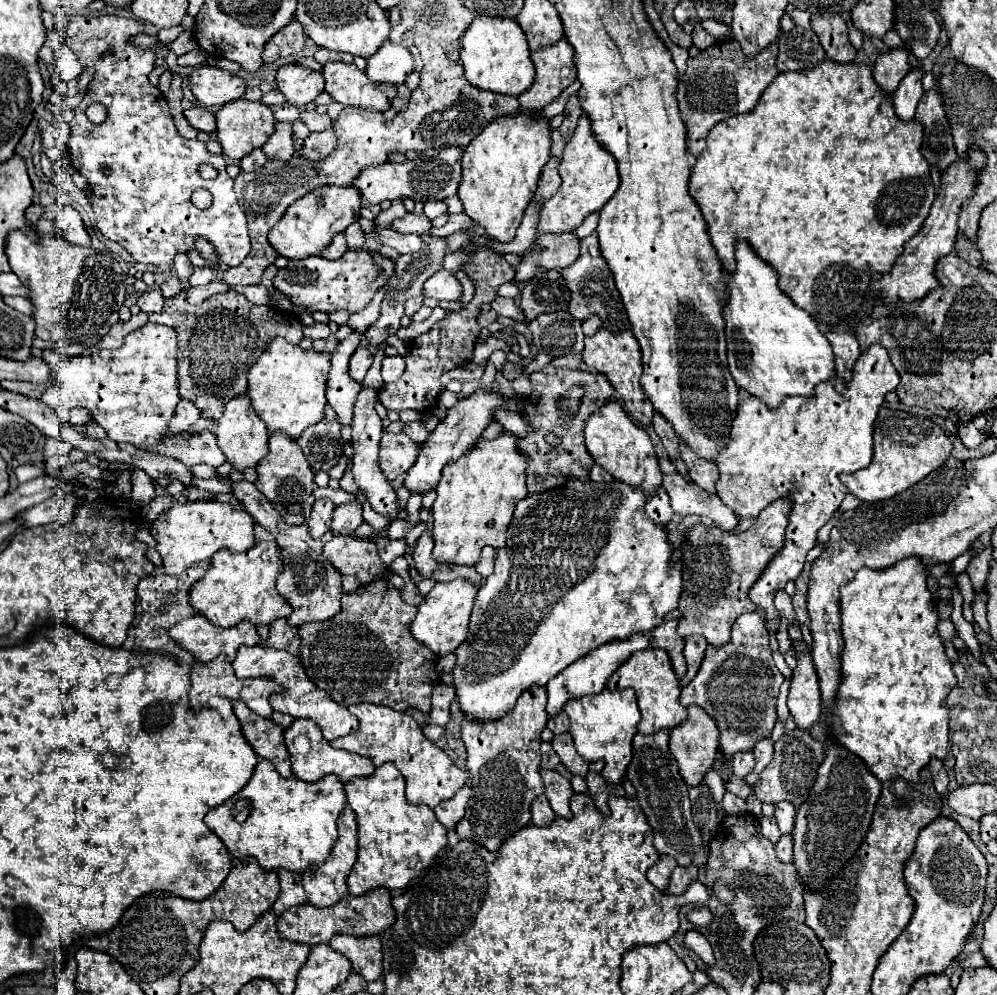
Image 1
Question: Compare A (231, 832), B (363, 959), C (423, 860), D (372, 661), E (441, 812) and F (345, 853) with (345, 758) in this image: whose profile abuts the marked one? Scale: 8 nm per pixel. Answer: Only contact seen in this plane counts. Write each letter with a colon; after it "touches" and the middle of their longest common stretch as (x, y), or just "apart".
A: touches (319, 778)
B: apart
C: touches (361, 776)
D: apart
E: apart
F: apart

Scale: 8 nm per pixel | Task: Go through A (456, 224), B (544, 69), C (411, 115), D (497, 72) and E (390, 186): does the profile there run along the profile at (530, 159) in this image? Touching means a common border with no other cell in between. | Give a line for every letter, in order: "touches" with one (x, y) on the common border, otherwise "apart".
A: touches (470, 217)
B: touches (530, 109)
C: touches (488, 123)
D: apart
E: touches (460, 171)

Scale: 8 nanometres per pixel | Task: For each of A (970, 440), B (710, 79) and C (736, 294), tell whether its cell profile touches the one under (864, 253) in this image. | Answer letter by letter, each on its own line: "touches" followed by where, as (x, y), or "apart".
A: apart
B: touches (734, 115)
C: touches (778, 277)

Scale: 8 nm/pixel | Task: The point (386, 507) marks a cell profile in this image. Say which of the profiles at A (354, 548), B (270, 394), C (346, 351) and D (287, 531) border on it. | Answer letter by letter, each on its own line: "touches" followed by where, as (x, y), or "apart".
A: apart
B: apart
C: touches (352, 413)
D: apart

